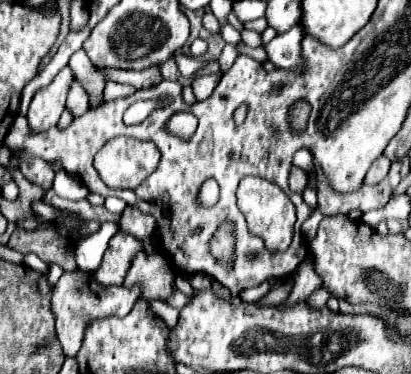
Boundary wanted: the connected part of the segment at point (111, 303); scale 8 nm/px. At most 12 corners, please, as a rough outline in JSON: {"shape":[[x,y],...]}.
{"shape":[[65,272],[53,288],[57,336],[75,356],[91,320],[123,318],[139,288]]}

